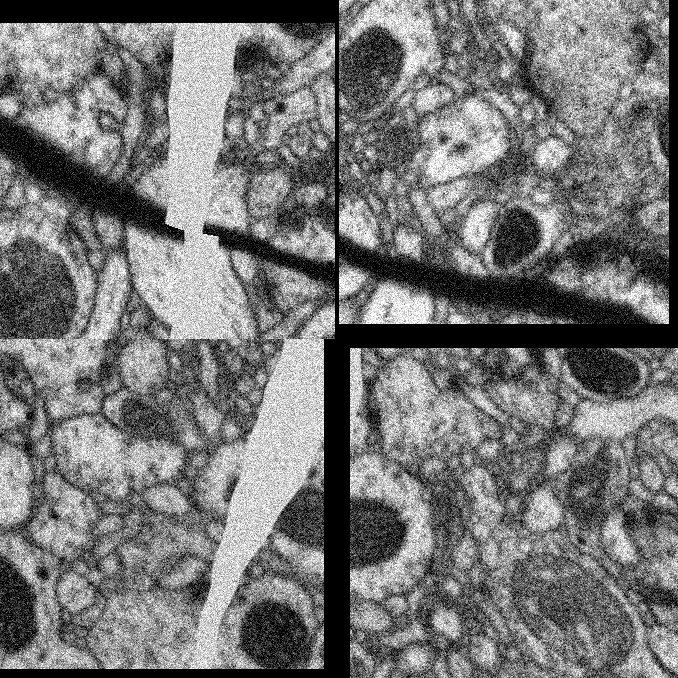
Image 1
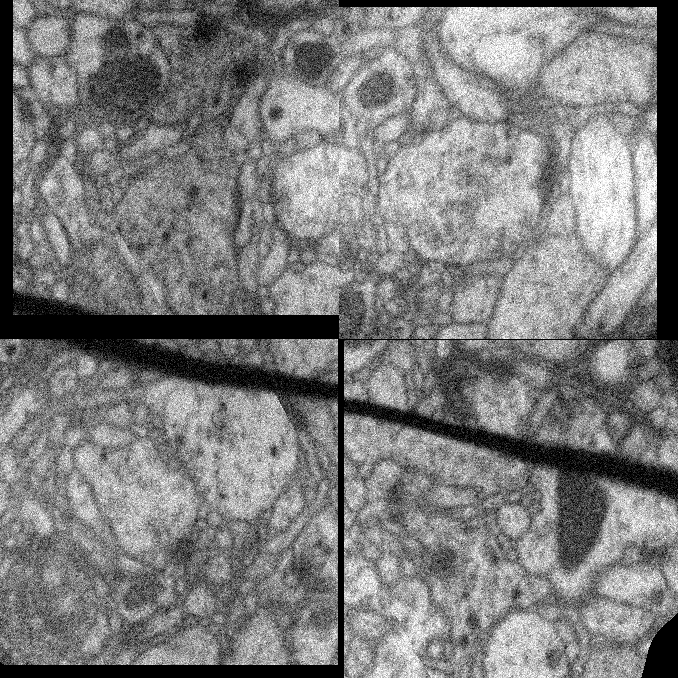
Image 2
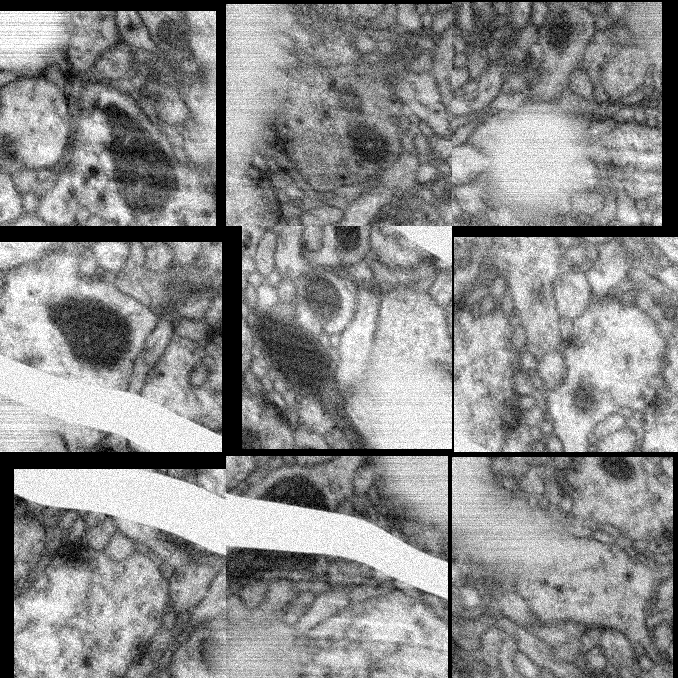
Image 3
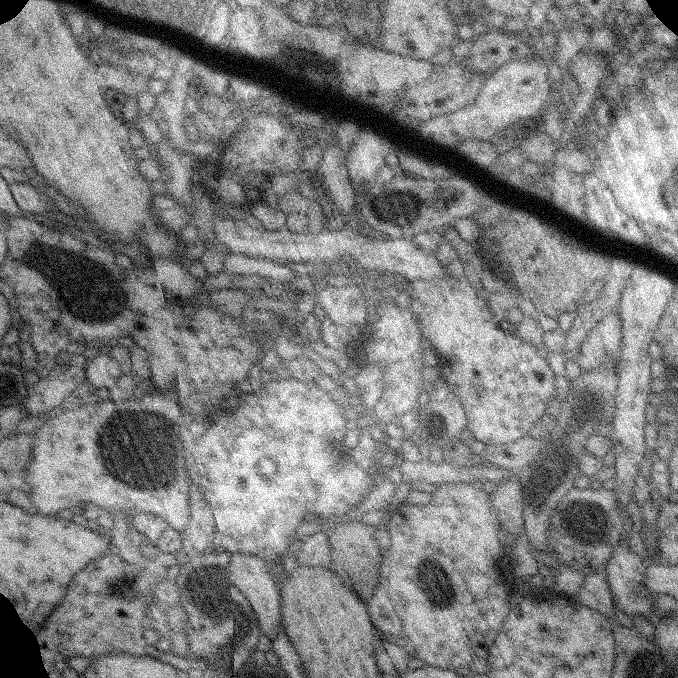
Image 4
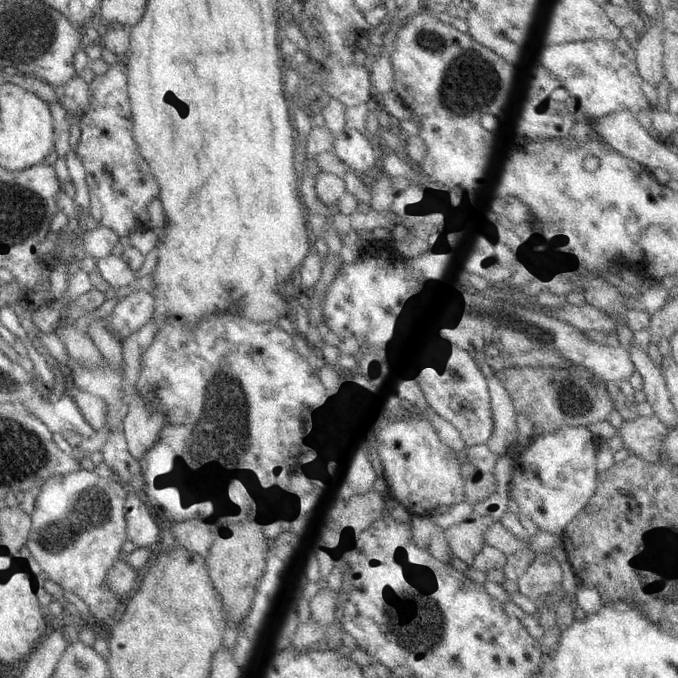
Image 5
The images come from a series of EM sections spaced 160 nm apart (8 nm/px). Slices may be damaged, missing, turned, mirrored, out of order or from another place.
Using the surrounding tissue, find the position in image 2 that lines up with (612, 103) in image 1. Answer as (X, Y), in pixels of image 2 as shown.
(185, 139)

